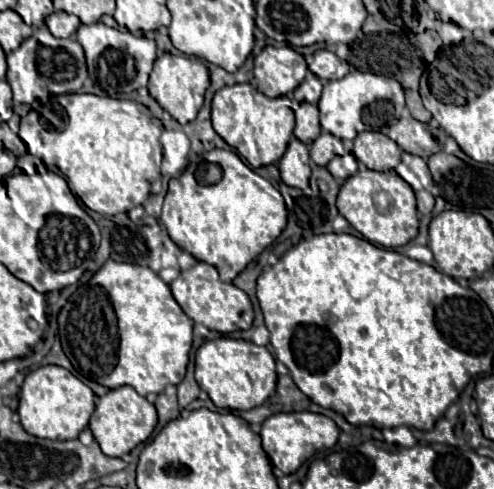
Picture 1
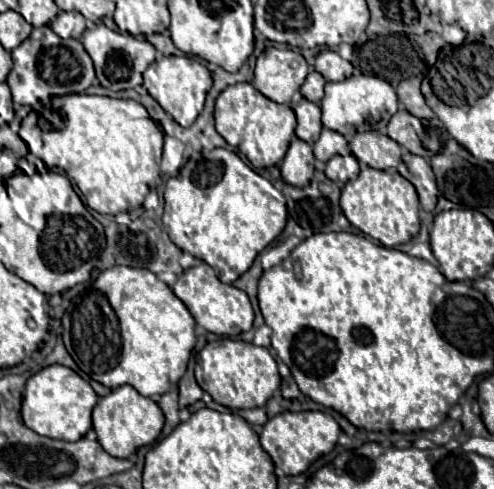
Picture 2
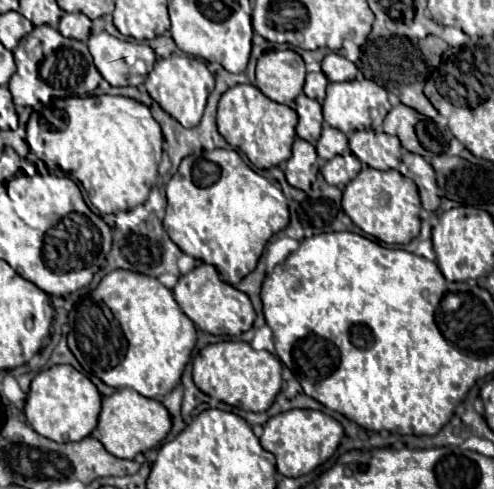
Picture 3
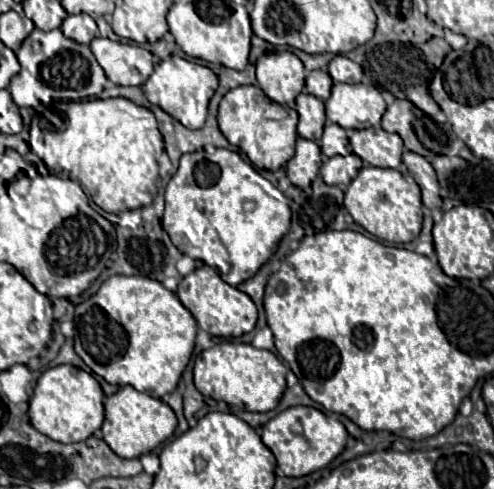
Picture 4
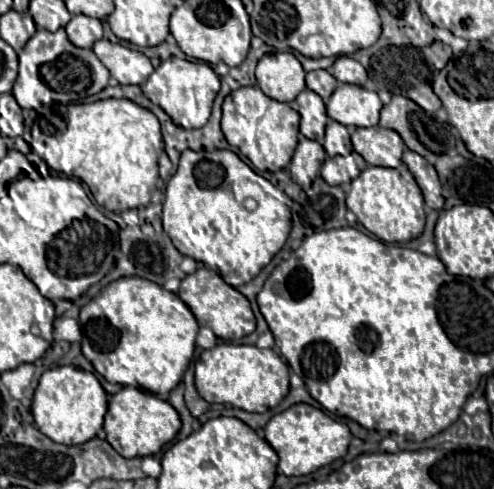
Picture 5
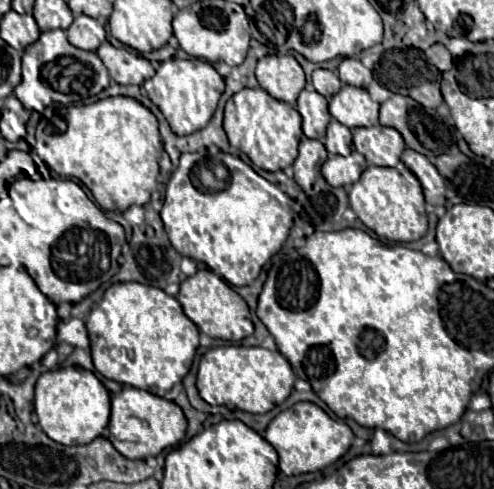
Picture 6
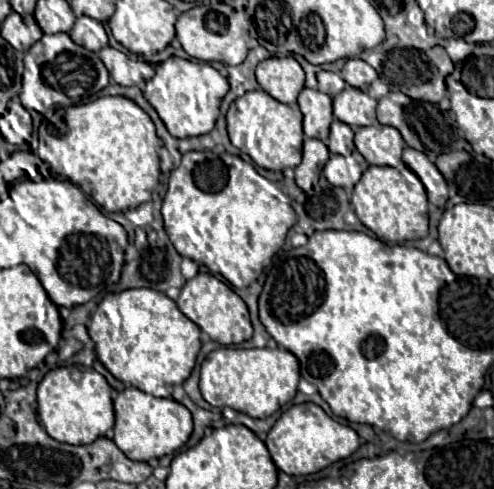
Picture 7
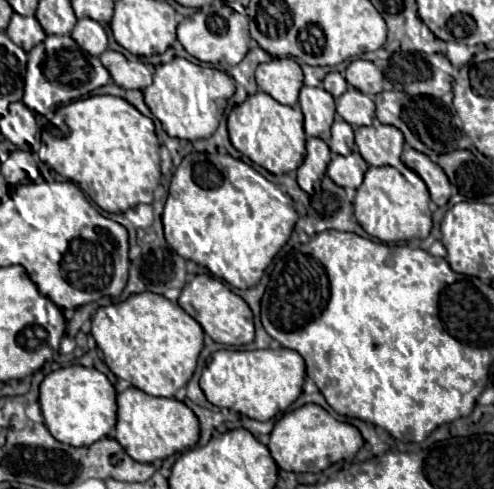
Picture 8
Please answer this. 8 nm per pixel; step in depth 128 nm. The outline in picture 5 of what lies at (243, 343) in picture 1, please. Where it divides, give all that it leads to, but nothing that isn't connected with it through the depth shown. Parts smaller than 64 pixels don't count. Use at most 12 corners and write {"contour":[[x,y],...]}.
{"contour":[[218,344],[196,362],[206,402],[268,412],[288,394],[272,348]]}

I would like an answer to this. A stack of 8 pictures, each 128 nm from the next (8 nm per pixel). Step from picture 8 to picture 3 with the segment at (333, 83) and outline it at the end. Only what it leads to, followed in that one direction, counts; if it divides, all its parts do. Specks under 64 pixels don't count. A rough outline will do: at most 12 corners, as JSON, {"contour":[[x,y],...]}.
{"contour":[[308,72],[304,94],[322,102],[328,78],[322,72]]}

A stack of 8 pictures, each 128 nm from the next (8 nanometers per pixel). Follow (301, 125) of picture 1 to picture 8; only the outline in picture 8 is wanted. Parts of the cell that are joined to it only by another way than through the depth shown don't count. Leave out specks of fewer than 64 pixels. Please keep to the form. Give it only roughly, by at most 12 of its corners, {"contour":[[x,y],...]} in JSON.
{"contour":[[302,86],[306,136],[328,142],[334,98],[324,88]]}

